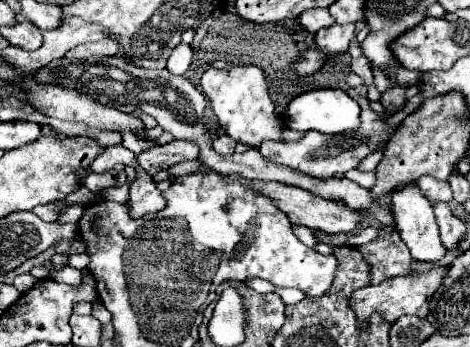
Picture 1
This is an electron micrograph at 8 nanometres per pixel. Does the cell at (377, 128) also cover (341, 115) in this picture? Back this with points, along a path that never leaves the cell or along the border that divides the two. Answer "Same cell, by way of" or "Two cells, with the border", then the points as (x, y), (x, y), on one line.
Two cells, with the border (305, 133), (318, 131), (322, 134), (338, 135), (358, 129), (361, 108), (353, 97), (348, 96), (347, 91)

